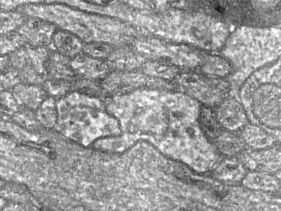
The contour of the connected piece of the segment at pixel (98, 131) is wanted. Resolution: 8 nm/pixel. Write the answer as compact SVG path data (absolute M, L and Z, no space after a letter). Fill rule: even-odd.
M70 91L56 100L55 130L67 139L92 147L97 139L121 135L119 121L106 111L107 99Z

